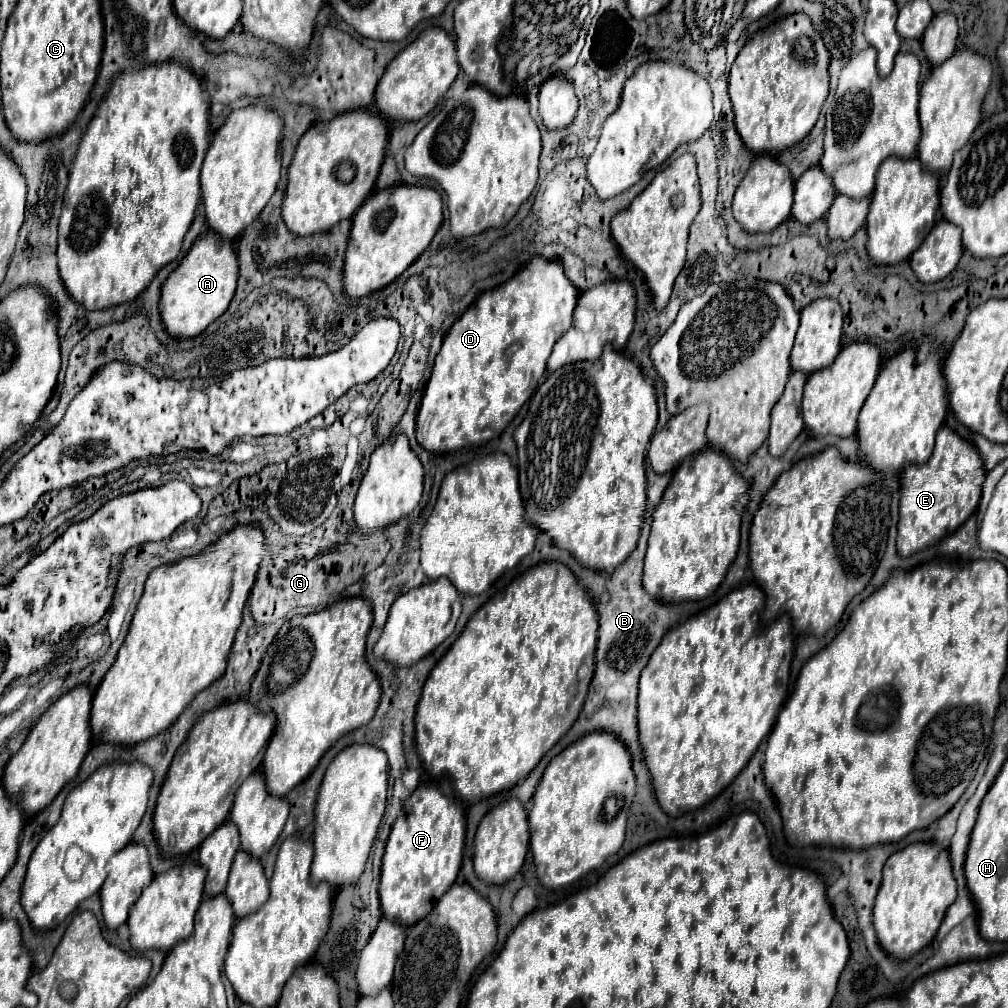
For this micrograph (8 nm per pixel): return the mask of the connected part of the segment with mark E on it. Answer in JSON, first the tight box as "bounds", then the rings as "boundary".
{"bounds":[898,426,986,558],"boundary":[[[942,426],[936,434],[936,446],[930,460],[922,464],[910,464],[904,468],[900,520],[898,520],[898,554],[902,558],[924,550],[940,538],[956,532],[976,510],[986,470],[978,450],[960,438],[948,426]]]}

